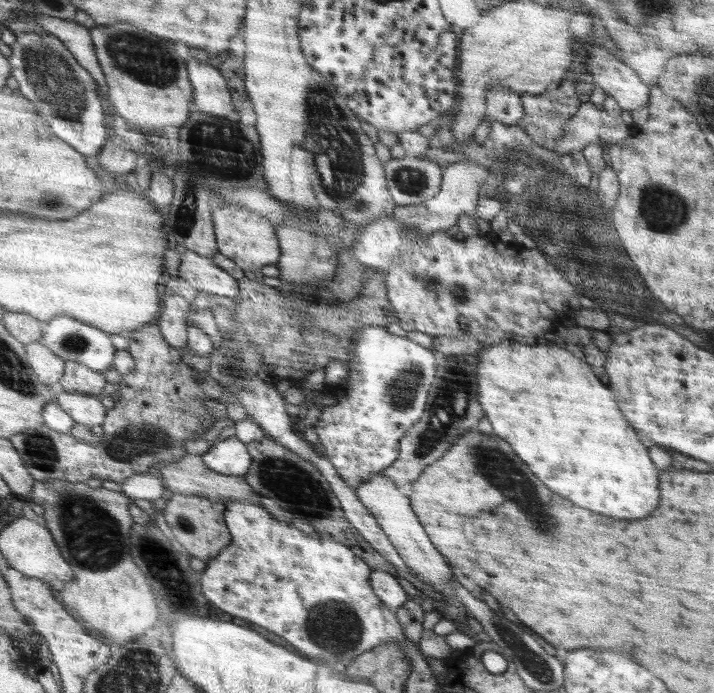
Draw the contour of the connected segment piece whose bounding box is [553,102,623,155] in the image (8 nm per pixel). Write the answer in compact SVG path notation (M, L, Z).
M587 102L582 103L581 110L570 118L565 138L554 147L558 155L572 151L581 151L590 143L611 145L622 141L618 128L618 119L610 116L603 108Z

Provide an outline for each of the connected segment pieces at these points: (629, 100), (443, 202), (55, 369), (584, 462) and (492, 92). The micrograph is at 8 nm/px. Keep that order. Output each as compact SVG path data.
M588 48L586 68L594 78L594 85L606 95L612 96L623 110L636 110L648 106L650 86L629 68L621 59L609 54L606 49Z
M462 157L462 161L453 163L442 172L441 188L433 200L423 205L398 206L391 216L395 220L401 220L408 229L414 228L419 236L430 236L435 231L447 230L457 224L457 219L463 215L476 216L476 205L480 199L479 189L491 172L481 165Z
M36 341L27 345L29 361L38 373L42 383L47 385L58 385L66 374L68 361L58 356L54 349L46 346L46 343Z
M504 340L481 348L476 354L480 362L474 366L480 378L478 398L494 426L494 434L510 440L514 452L534 468L534 474L550 490L614 520L640 520L656 510L660 504L660 470L652 464L648 448L638 440L638 434L620 418L612 392L594 376L586 361L564 350L560 341L528 345Z
M502 83L486 86L487 112L492 121L516 125L525 116L521 93L512 91Z

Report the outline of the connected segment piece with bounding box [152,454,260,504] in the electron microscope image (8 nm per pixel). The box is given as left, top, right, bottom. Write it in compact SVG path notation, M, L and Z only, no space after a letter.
M186 454L176 463L156 466L152 472L163 479L165 488L171 490L173 494L205 496L212 501L222 503L226 502L226 500L228 502L236 500L254 502L254 504L260 503L260 495L250 488L242 475L228 476L219 474L204 464L201 455Z

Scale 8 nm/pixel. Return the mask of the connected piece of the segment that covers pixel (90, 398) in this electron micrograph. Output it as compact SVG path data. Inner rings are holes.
M64 391L58 402L79 424L92 428L105 422L107 409L96 395Z

